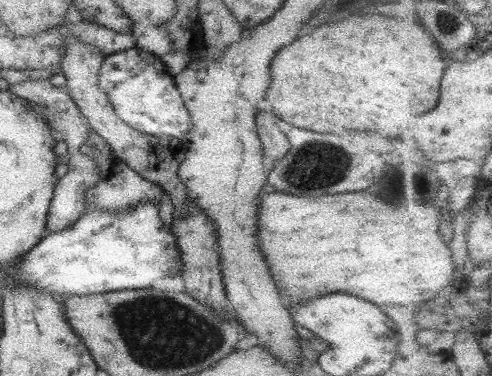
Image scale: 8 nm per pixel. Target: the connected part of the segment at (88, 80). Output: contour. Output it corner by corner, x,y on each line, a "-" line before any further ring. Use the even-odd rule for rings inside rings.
68,39
60,63
60,73
64,75
64,85
67,87
68,95
78,107
87,127
91,128
131,171
134,171
139,177
159,185
170,196
170,202
173,206
172,215
180,217
180,215
184,215
184,211
186,211
184,205
189,199
185,186
178,176
179,154
172,152
169,147
161,147
157,142
157,137
141,133
117,117
109,98
98,86
97,73
103,58
96,47
82,41

